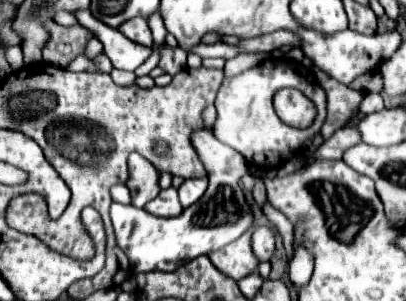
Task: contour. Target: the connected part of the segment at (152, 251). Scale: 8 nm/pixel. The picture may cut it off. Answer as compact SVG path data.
M198 129L198 133L194 133L190 141L194 141L194 149L198 149L198 157L202 165L206 165L210 181L200 201L184 209L178 217L170 219L154 217L134 205L112 203L110 207L116 243L128 255L130 267L136 273L174 271L200 255L222 249L224 245L238 239L252 225L252 211L238 183L248 173L248 163L242 159L240 153L236 153L228 145L222 145L208 129Z

